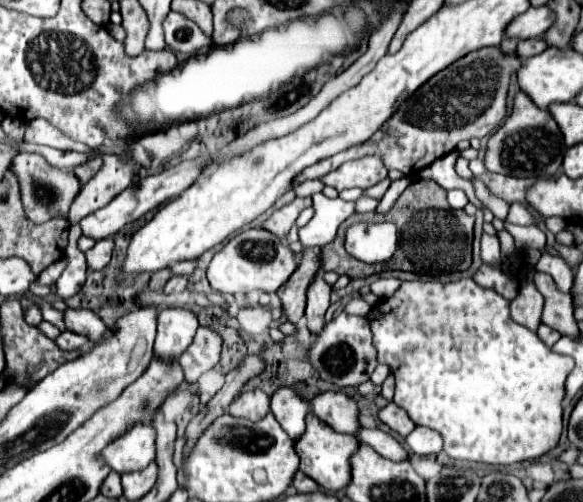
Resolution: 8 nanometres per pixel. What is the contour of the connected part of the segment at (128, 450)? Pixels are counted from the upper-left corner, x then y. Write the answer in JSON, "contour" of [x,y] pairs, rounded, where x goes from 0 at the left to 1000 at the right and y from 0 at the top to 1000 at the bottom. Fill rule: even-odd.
{"contour":[[[256,847],[228,851],[211,871],[180,890],[173,910],[201,942],[242,938],[266,918],[266,855]]]}

